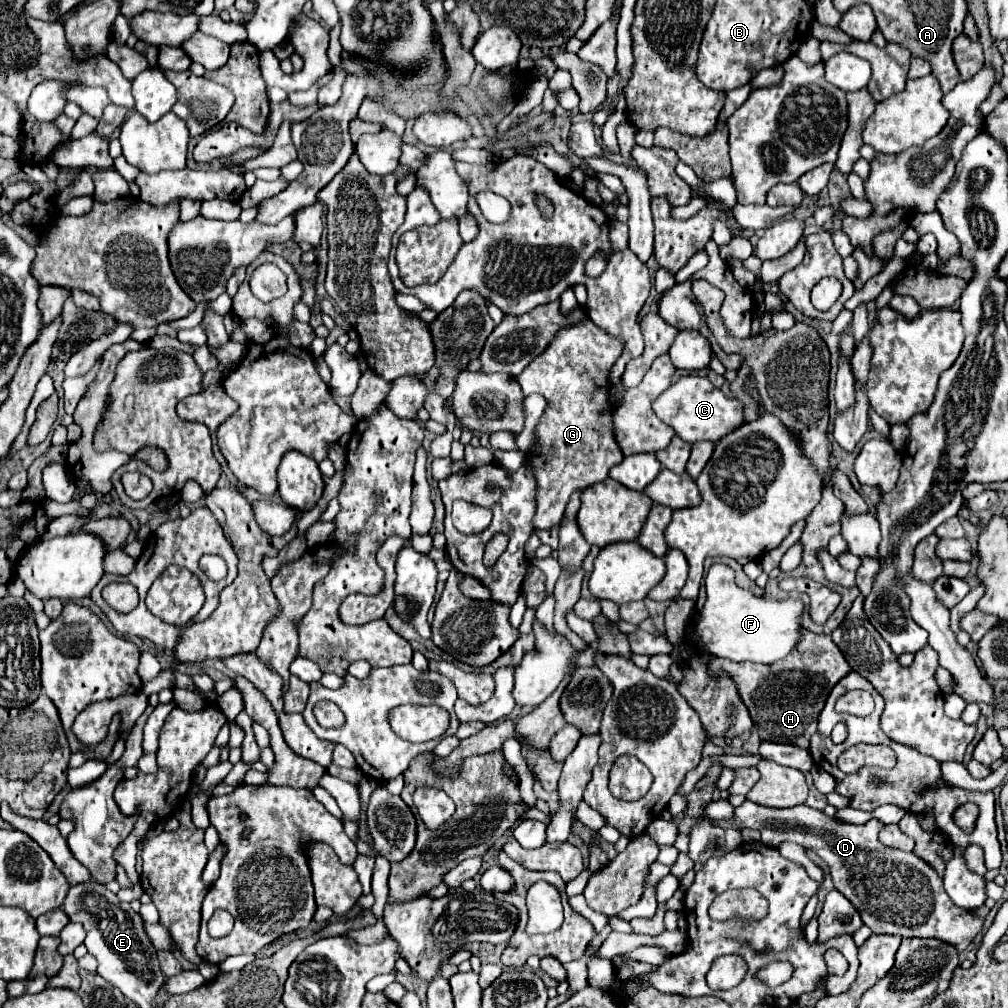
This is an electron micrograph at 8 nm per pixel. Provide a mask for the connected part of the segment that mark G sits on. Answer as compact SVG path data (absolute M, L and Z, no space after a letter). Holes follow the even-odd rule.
M580 320L576 324L560 328L554 340L548 344L548 348L542 354L538 354L522 370L522 374L518 374L518 384L526 396L530 392L538 392L548 400L548 408L538 424L538 444L536 448L528 452L530 464L538 480L538 496L536 496L538 506L534 514L534 528L538 530L560 524L570 494L574 490L582 490L596 482L606 480L610 468L620 464L624 458L614 440L612 428L610 428L612 414L610 412L602 414L602 410L608 406L608 378L606 376L620 354L622 354L622 340L614 340L608 332L598 328L592 320ZM596 378L604 380L602 386L596 384Z

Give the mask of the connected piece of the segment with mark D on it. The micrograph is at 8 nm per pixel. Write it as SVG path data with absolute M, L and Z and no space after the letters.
M746 800L740 808L734 808L734 816L730 820L710 818L710 824L724 830L758 830L762 834L762 842L774 848L780 844L780 840L790 840L804 846L808 852L816 852L830 868L834 888L854 904L862 916L862 922L874 934L938 938L954 944L958 952L962 952L982 930L990 912L988 906L970 912L966 912L966 908L958 908L950 896L946 896L942 878L928 862L914 852L888 848L878 840L884 824L876 818L868 820L866 824L848 824L810 806L778 810Z

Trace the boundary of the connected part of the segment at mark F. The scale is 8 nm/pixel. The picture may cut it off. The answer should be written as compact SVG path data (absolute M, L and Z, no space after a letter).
M712 564L704 579L706 604L694 636L700 636L706 650L718 658L732 662L760 662L772 664L790 654L802 636L802 600L766 600L736 586L734 570L724 564Z

